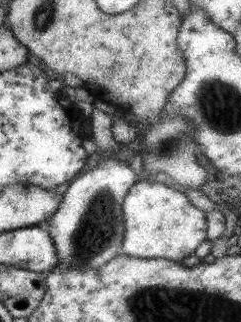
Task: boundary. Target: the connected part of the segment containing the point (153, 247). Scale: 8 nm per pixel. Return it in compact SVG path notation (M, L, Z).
M135 181L124 196L124 238L120 253L138 259L166 259L179 263L206 240L206 215L199 205L192 206L196 196L186 197L176 188L160 182Z

